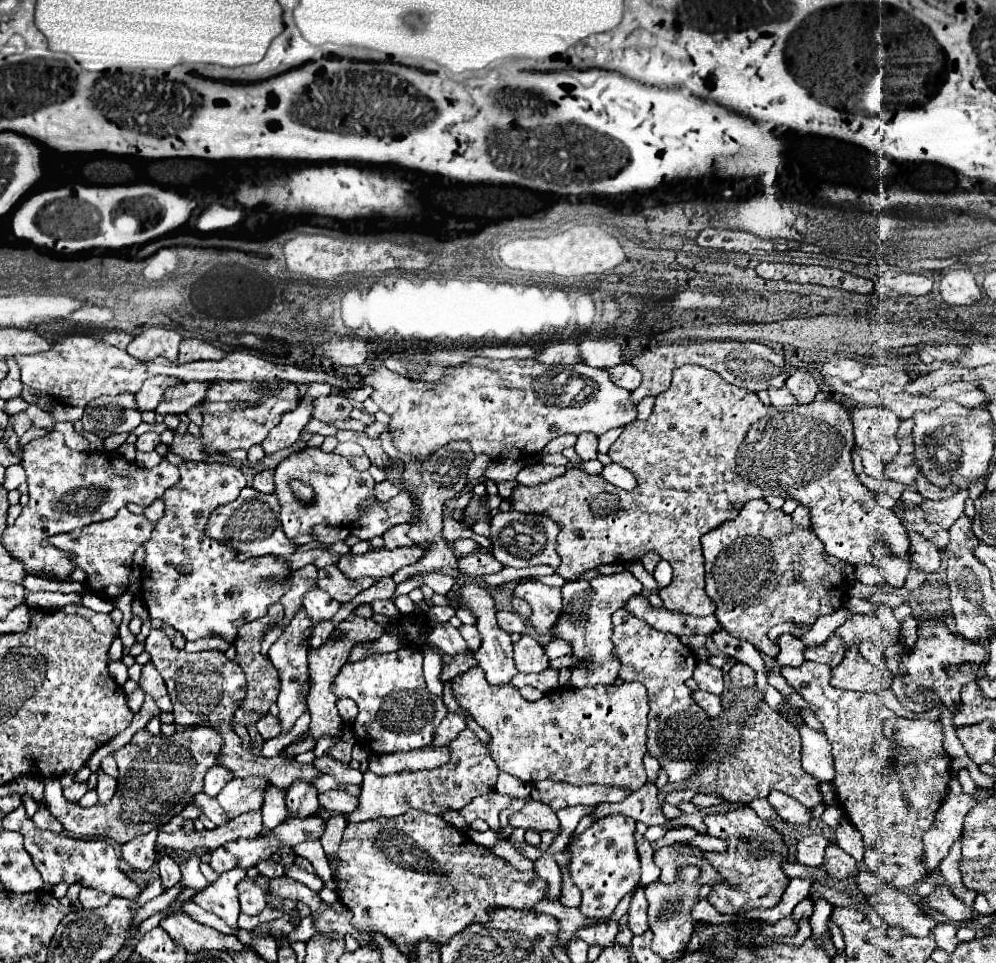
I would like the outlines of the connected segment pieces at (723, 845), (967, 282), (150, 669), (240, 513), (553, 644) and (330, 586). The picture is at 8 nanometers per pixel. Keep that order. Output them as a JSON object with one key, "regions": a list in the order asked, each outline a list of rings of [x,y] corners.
{"regions":[[[[696,836],[696,838],[692,838],[692,842],[694,842],[698,848],[706,850],[706,852],[720,852],[720,854],[724,854],[724,852],[728,850],[728,840],[726,840],[726,838]]],[[[946,270],[940,278],[940,294],[948,304],[966,306],[980,298],[980,288],[970,270]]],[[[152,662],[142,666],[142,676],[140,676],[138,686],[156,700],[156,704],[160,706],[162,712],[172,712],[172,704],[170,704],[170,696],[168,696],[166,684],[160,678],[160,672],[156,670],[156,666],[152,666]]],[[[242,488],[240,496],[234,502],[228,502],[226,506],[218,506],[212,510],[208,524],[206,524],[206,536],[224,542],[226,546],[236,550],[236,558],[252,558],[252,556],[266,556],[266,554],[292,554],[294,542],[290,542],[280,526],[278,518],[278,502],[274,494],[260,494],[254,488]]],[[[550,640],[548,644],[544,644],[544,654],[552,660],[552,658],[560,658],[560,656],[568,656],[570,654],[570,646],[564,640]]],[[[330,566],[330,570],[318,570],[318,588],[328,592],[334,600],[342,604],[350,602],[358,592],[372,586],[374,582],[376,582],[374,578],[358,578],[358,580],[342,578],[336,566]]]]}

